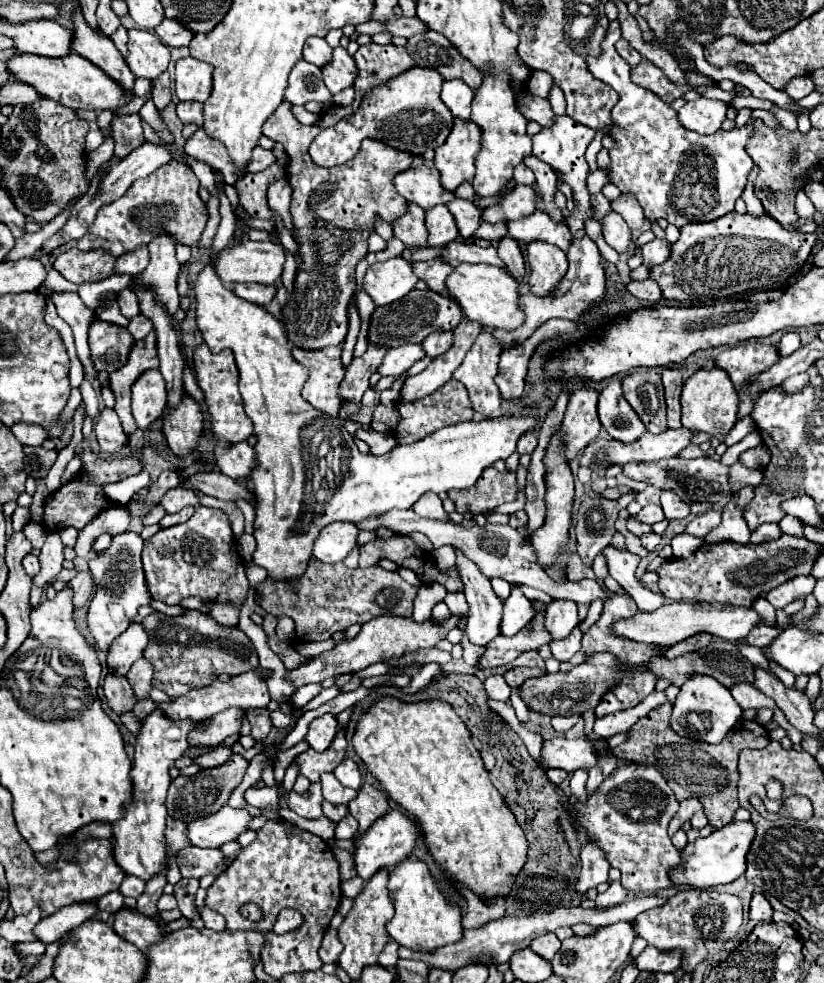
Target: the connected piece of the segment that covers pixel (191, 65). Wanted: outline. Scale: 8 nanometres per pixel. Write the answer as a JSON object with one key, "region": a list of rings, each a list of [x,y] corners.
{"region":[[[192,57],[176,63],[176,95],[180,101],[204,103],[212,93],[212,65]]]}

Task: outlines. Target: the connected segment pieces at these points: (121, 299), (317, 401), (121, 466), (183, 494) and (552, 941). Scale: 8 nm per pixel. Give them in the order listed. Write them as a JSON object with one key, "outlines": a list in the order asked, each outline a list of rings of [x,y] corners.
{"outlines":[[[[124,289],[124,291],[118,293],[118,305],[120,305],[120,313],[124,317],[128,317],[128,319],[132,319],[132,317],[136,317],[140,313],[138,299],[130,289]]],[[[342,345],[328,347],[312,353],[304,353],[304,349],[292,349],[292,357],[308,369],[308,379],[302,389],[302,397],[322,413],[338,417],[340,397],[338,385],[344,379],[344,367],[340,363]]],[[[82,447],[78,451],[78,457],[82,459],[80,473],[68,485],[62,485],[58,491],[54,491],[52,497],[46,499],[46,503],[44,503],[44,513],[38,519],[38,523],[42,527],[46,527],[46,531],[58,531],[58,529],[64,529],[64,527],[84,529],[102,511],[114,507],[112,501],[102,491],[102,487],[106,483],[116,483],[116,481],[122,481],[122,479],[126,479],[126,477],[136,475],[136,473],[142,471],[140,461],[134,455],[120,457],[120,459],[104,459],[104,457],[96,457],[90,447]]],[[[182,487],[170,489],[170,491],[158,501],[158,505],[162,505],[166,513],[178,513],[178,511],[184,509],[186,505],[200,507],[196,493],[194,493],[194,491],[188,491],[188,489],[182,489]]],[[[546,933],[546,935],[536,937],[536,941],[532,941],[530,949],[534,953],[538,953],[540,957],[544,957],[544,959],[550,961],[556,955],[556,951],[560,949],[560,939],[554,933]]]]}

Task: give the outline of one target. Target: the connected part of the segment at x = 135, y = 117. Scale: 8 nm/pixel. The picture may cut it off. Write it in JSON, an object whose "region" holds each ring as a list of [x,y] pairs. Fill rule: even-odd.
{"region":[[[132,113],[132,115],[124,115],[124,117],[114,115],[114,119],[112,119],[112,137],[116,141],[114,157],[118,157],[118,159],[126,157],[132,149],[144,145],[146,139],[142,137],[140,113]]]}

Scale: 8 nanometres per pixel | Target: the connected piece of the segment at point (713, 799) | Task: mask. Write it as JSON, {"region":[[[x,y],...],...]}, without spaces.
{"region":[[[664,703],[654,707],[646,717],[634,723],[628,731],[626,743],[620,747],[614,747],[614,753],[618,759],[630,761],[630,763],[646,763],[654,765],[668,781],[668,785],[674,791],[676,801],[684,801],[688,797],[698,797],[704,805],[704,813],[714,829],[720,829],[728,825],[736,813],[736,755],[740,755],[742,749],[754,747],[764,749],[770,739],[768,731],[756,723],[740,719],[730,731],[724,741],[718,745],[708,743],[696,743],[696,741],[684,741],[684,737],[676,737],[672,729],[668,729],[668,717],[672,713],[672,705]]]}

